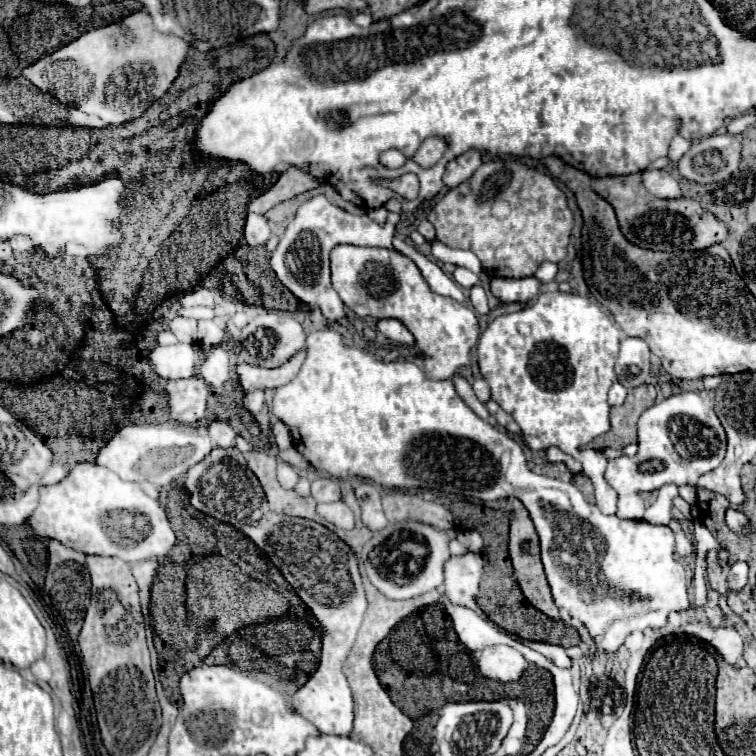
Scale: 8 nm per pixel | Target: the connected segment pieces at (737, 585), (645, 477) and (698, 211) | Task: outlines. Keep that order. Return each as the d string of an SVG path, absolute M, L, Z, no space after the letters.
M734 563L734 565L730 565L728 579L726 579L728 589L738 591L738 589L742 589L746 585L746 581L748 581L748 565L746 563Z
M678 393L672 395L656 405L652 405L648 411L640 415L638 421L638 453L634 457L618 457L608 461L606 479L618 493L618 511L616 515L620 519L639 519L645 512L645 506L641 503L639 493L660 489L666 483L672 485L694 485L700 475L716 469L726 455L726 433L720 425L720 419L716 417L712 403L704 399L698 393Z
M632 173L624 177L592 177L592 189L604 197L616 211L622 235L652 251L698 251L728 237L726 225L718 221L712 213L706 213L694 199L658 199L652 197L644 185L642 175Z

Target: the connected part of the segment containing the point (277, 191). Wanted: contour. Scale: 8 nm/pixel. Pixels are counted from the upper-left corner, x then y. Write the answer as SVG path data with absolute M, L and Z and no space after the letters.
M288 167L288 171L282 173L280 179L278 179L268 191L264 191L260 197L256 197L256 199L250 201L248 211L264 215L264 213L266 213L268 209L272 209L274 205L278 205L278 203L282 203L282 201L286 201L286 199L292 199L292 197L296 197L296 195L300 195L300 193L304 193L304 191L310 191L310 189L314 189L314 187L318 187L318 185L320 185L318 179L302 173L302 171L296 169L296 167L294 167L294 169Z

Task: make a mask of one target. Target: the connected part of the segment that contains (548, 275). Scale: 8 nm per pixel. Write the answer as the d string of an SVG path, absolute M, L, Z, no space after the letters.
M544 263L544 265L538 269L536 277L538 277L540 281L544 281L544 283L550 283L556 273L558 273L558 265L556 265L556 263Z

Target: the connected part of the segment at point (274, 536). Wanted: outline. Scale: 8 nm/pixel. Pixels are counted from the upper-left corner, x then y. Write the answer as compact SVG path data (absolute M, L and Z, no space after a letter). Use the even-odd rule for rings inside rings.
M214 449L202 463L188 469L182 487L186 489L188 501L194 509L246 533L306 603L320 625L322 657L314 675L292 697L292 707L304 719L312 721L320 733L350 735L354 699L342 665L356 641L366 611L366 595L352 549L336 533L316 521L270 511L256 475L246 467L244 455L236 449ZM294 553L302 553L302 557L296 557Z

